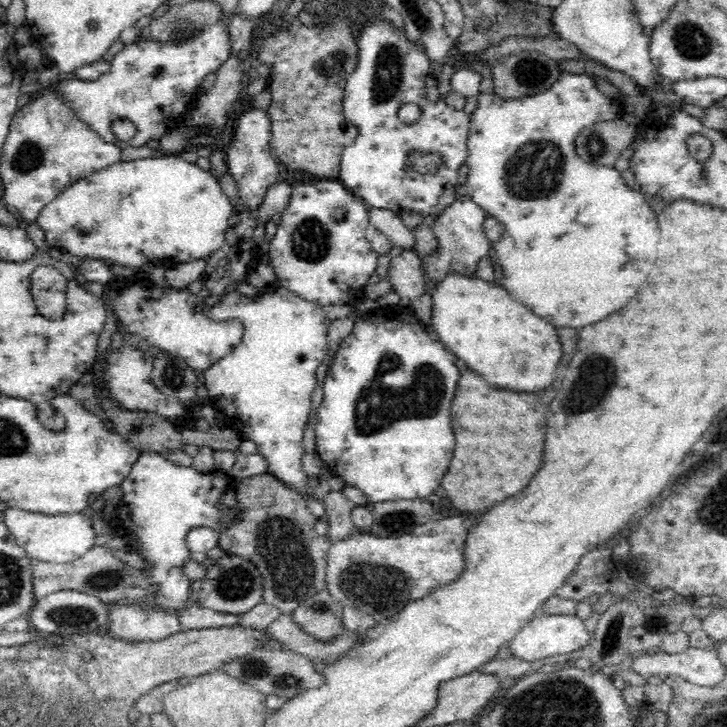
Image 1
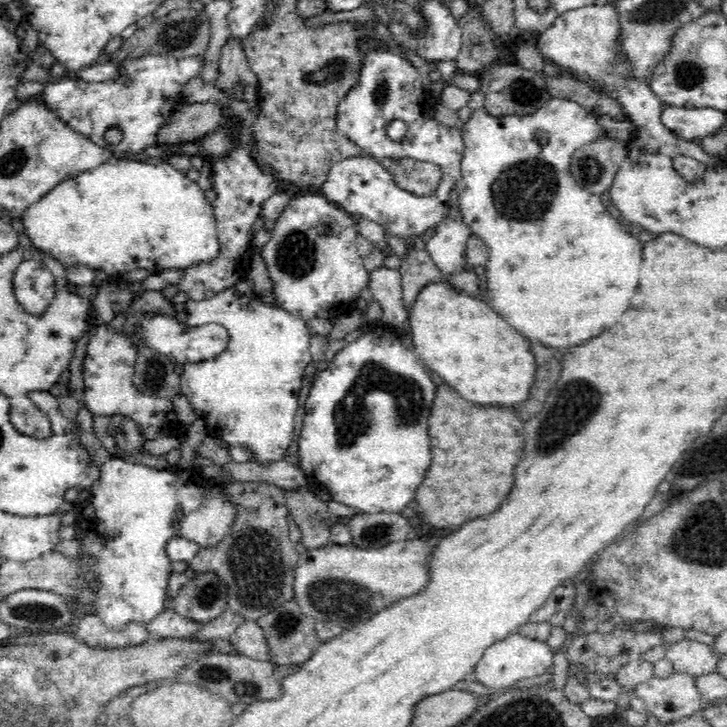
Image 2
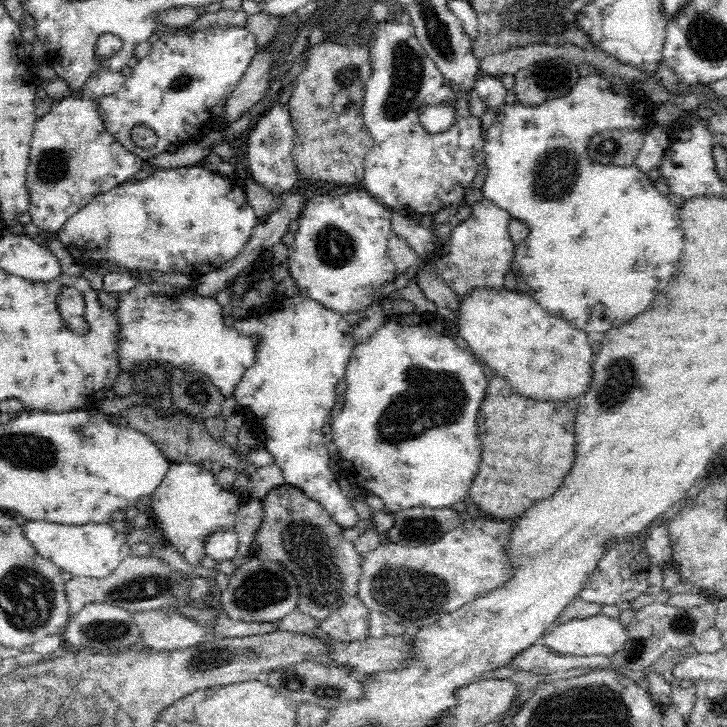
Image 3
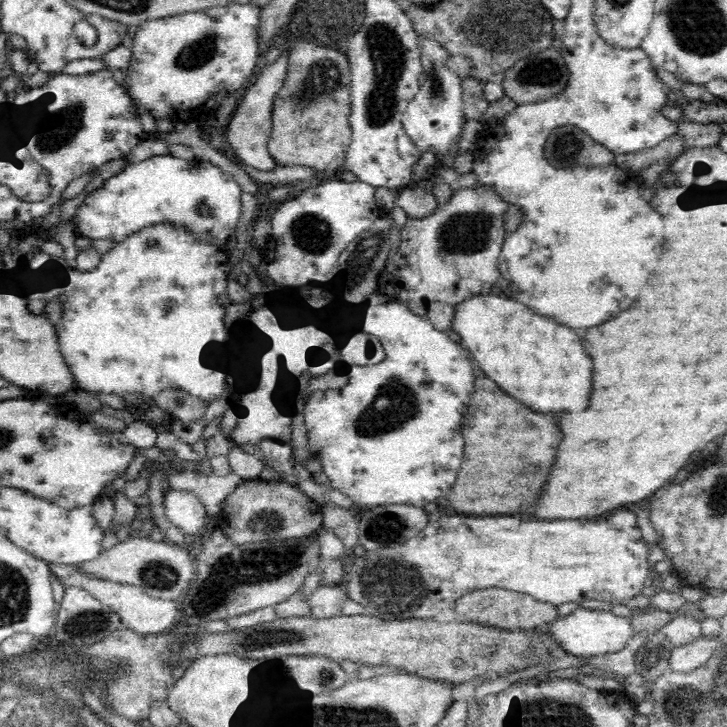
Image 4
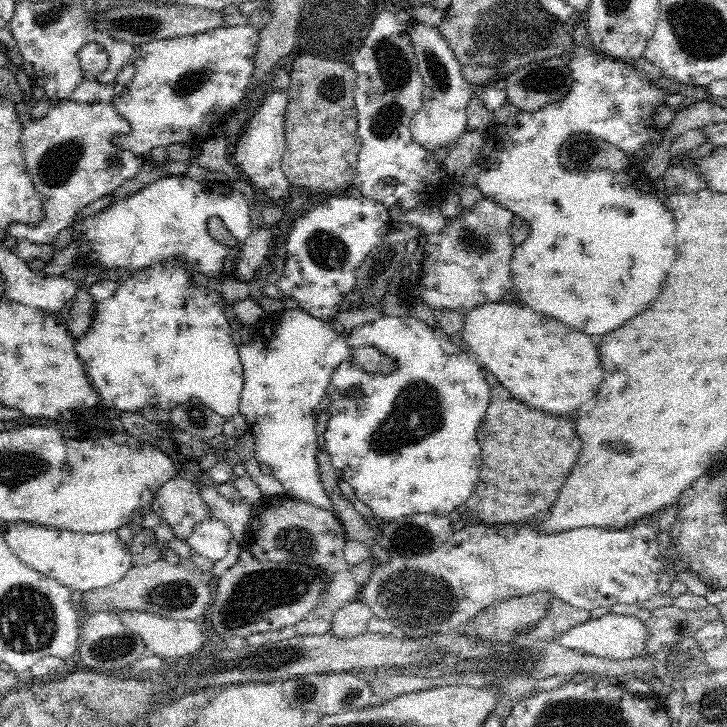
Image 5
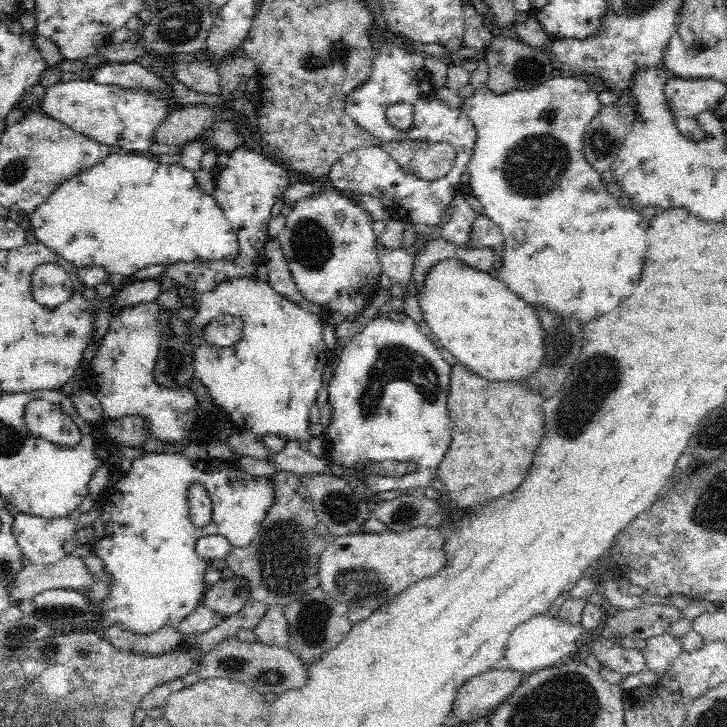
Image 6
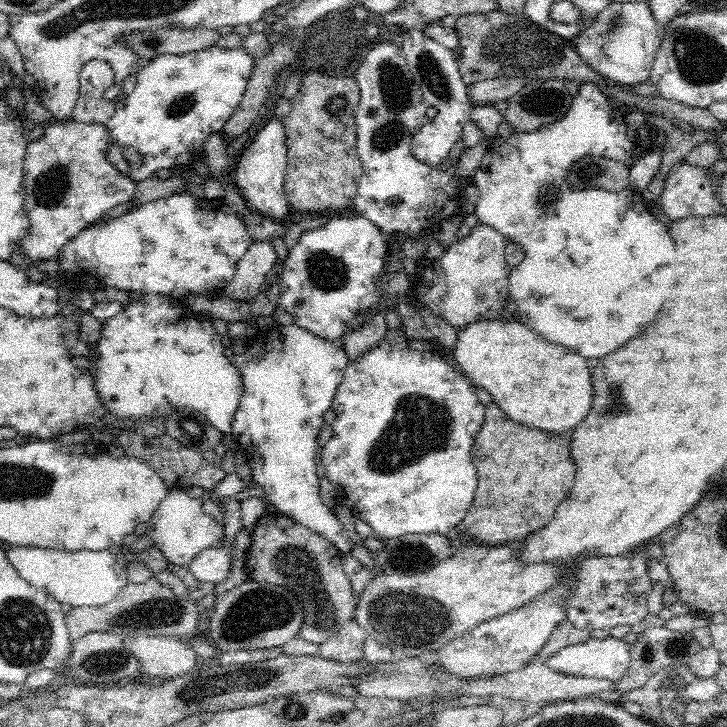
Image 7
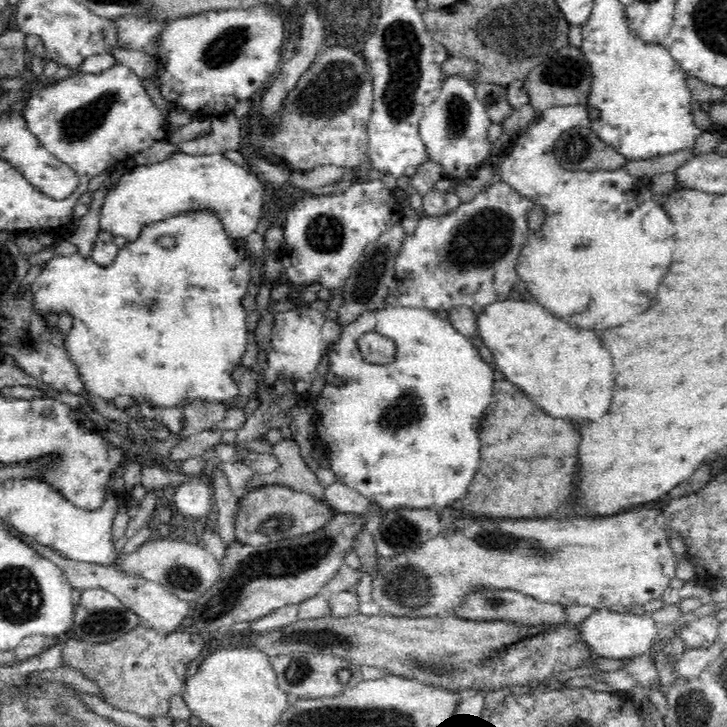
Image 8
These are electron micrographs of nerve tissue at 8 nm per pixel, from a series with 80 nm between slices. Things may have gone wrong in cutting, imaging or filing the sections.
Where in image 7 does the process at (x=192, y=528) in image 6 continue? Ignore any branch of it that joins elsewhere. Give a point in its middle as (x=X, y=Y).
(x=180, y=527)

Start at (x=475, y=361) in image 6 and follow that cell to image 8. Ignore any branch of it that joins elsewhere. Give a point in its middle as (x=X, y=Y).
(x=564, y=368)

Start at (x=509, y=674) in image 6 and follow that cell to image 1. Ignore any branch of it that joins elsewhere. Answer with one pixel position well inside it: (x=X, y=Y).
(x=460, y=699)

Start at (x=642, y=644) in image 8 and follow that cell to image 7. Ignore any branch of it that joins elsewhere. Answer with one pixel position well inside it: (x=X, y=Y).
(x=610, y=659)

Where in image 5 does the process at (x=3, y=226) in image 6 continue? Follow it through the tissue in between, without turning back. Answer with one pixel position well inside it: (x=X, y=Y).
(x=52, y=294)

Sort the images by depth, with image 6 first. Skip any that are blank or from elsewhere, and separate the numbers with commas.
6, 2, 1, 3, 7, 5, 4, 8

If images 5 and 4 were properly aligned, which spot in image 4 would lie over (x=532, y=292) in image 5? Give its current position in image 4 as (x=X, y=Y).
(x=518, y=284)

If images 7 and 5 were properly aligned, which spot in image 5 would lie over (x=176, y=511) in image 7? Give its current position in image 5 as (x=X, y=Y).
(x=179, y=494)

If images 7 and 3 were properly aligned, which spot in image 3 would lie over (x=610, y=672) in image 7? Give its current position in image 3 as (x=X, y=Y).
(x=615, y=648)

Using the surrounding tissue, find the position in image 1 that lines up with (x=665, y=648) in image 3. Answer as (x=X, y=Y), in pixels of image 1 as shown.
(x=636, y=646)

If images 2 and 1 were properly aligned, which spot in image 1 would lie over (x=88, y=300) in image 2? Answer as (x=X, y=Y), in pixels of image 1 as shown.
(x=103, y=298)

